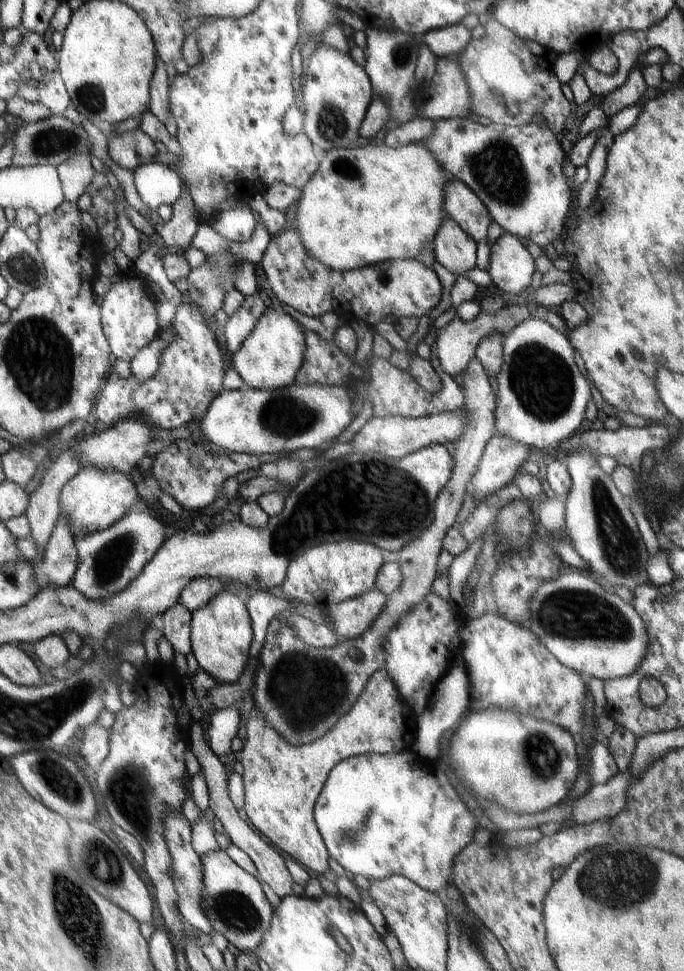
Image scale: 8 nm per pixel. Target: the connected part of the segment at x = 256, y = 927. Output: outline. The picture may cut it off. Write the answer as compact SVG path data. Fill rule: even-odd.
M218 849L216 852L209 852L208 854L199 856L202 867L203 878L203 897L206 902L203 910L209 921L211 922L214 932L223 934L232 946L236 946L240 952L250 952L260 944L264 931L270 928L270 919L274 909L266 894L262 891L262 886L258 882L258 877L244 872L231 858L226 854L225 850Z

